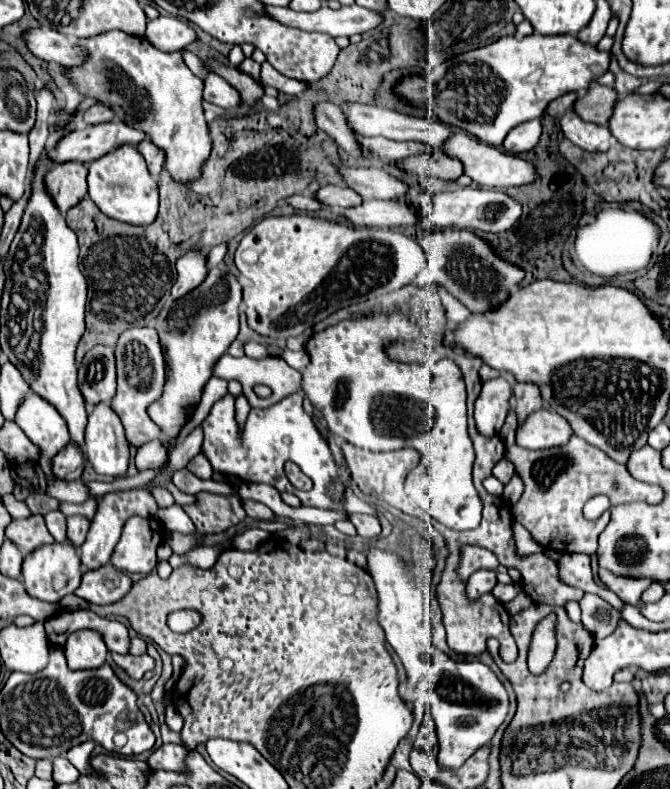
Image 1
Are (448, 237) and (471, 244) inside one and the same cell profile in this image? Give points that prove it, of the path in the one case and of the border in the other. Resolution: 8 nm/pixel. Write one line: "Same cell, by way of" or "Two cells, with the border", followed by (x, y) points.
Same cell, by way of (460, 241)

